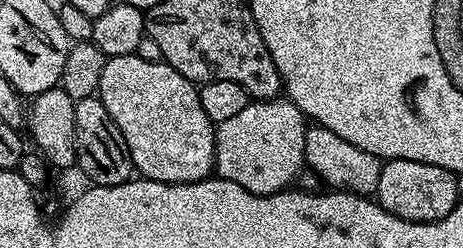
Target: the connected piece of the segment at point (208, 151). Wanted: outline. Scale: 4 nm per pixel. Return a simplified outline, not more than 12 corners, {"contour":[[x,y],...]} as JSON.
{"contour":[[111,56],[96,95],[146,180],[210,179],[215,125],[164,62]]}

